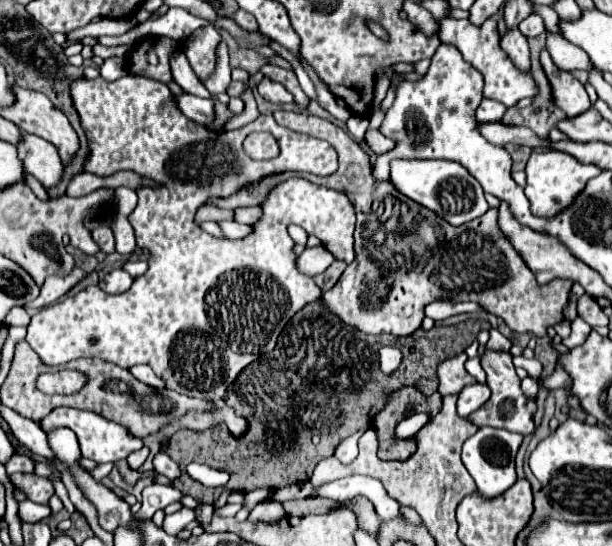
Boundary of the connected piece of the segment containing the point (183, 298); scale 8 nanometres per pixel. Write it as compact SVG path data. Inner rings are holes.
M127 74L115 82L107 82L103 78L79 78L71 84L71 100L89 140L89 158L83 164L85 172L95 176L113 176L119 170L133 170L135 174L159 184L157 188L139 188L139 204L129 214L137 247L149 251L149 268L143 276L137 276L133 286L123 294L107 294L99 286L87 286L63 302L41 308L31 318L25 340L47 366L61 366L77 358L103 358L123 368L149 364L153 372L165 380L167 388L173 388L179 394L199 400L223 398L231 380L235 380L247 364L257 360L263 352L271 352L271 348L275 348L283 324L287 324L287 320L291 320L303 304L321 298L321 290L313 278L305 276L297 268L297 254L293 252L295 243L287 230L289 224L297 224L307 234L317 236L337 260L351 264L355 258L355 210L341 192L311 184L303 178L291 178L271 190L261 206L263 220L255 224L253 234L243 239L213 238L195 224L195 212L207 204L207 200L227 198L229 194L241 192L271 174L309 172L317 176L331 176L337 170L335 148L331 148L325 140L279 126L272 115L260 115L249 126L235 132L215 134L205 126L187 120L179 108L175 108L169 88L163 82L145 76ZM261 131L271 132L277 138L281 146L279 158L257 162L245 154L243 140L251 132Z

